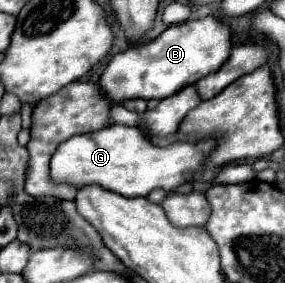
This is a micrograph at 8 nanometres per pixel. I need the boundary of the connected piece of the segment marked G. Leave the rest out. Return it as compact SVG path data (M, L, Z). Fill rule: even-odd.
M110 125L62 141L50 159L50 179L54 183L68 183L76 189L98 185L124 197L146 197L156 187L170 191L182 185L184 171L202 169L204 159L214 145L216 141L206 139L200 143L172 141L168 147L156 147L136 127Z

